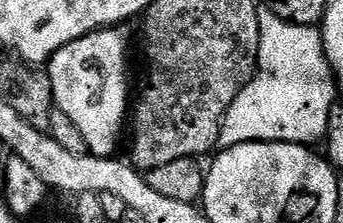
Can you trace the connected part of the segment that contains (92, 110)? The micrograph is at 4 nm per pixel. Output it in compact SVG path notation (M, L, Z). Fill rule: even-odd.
M122 27L98 29L60 47L48 62L55 106L76 123L87 150L97 157L112 157L119 152L122 128L128 125L128 110L132 105L130 41L124 30Z

